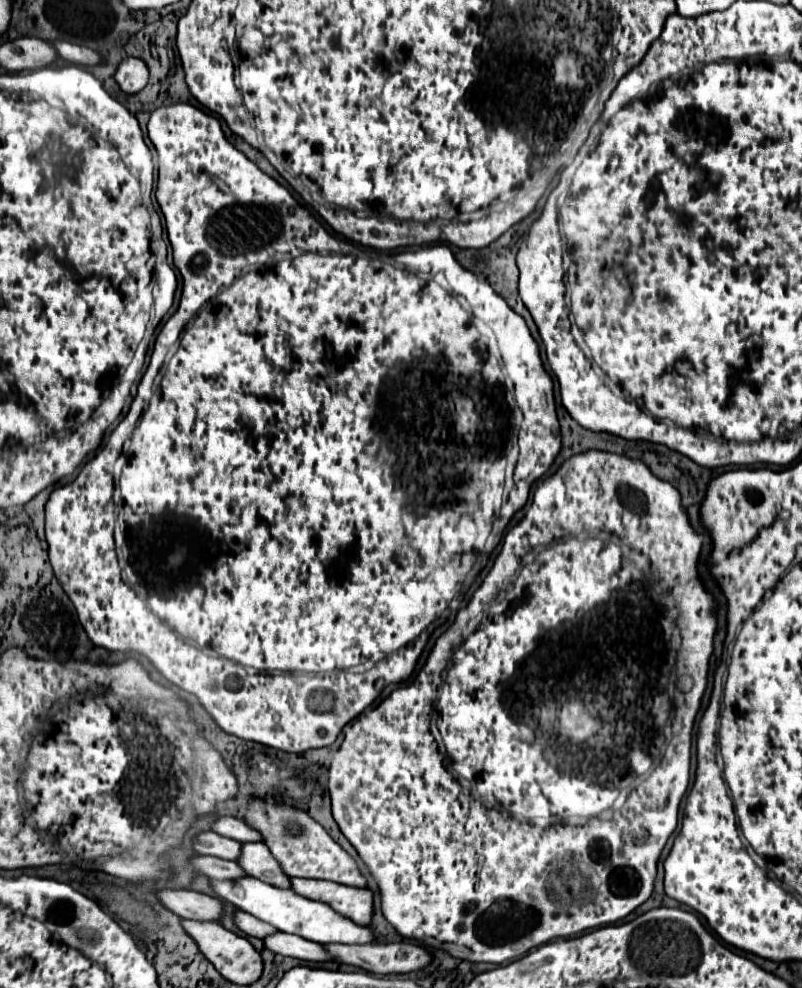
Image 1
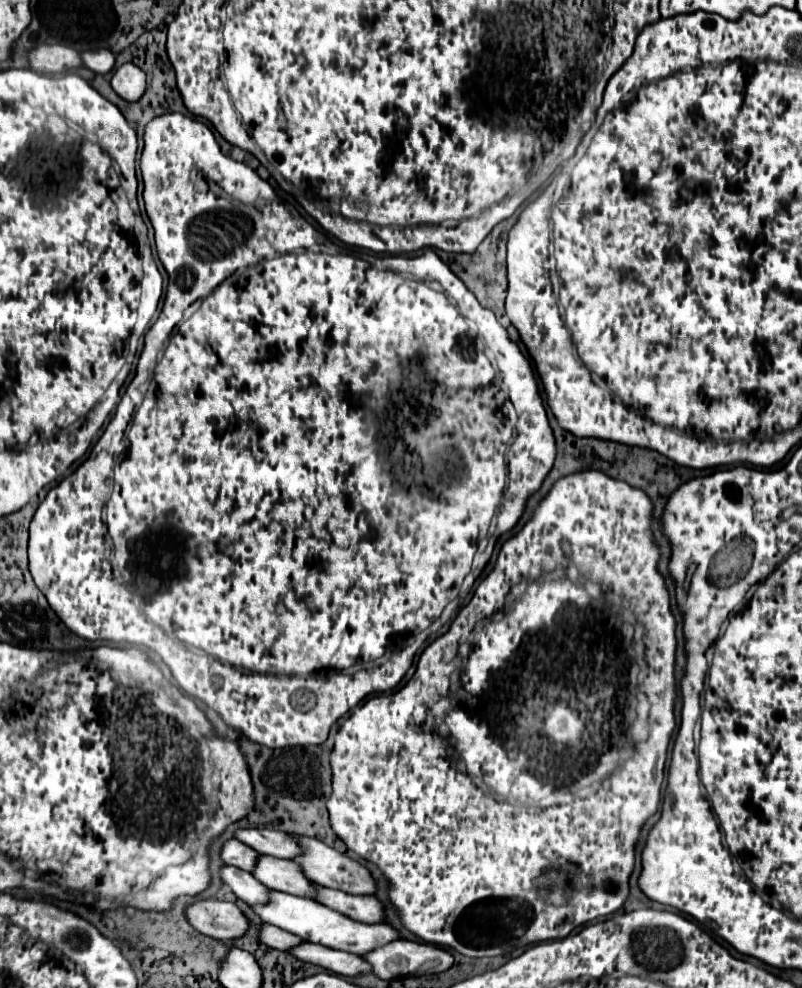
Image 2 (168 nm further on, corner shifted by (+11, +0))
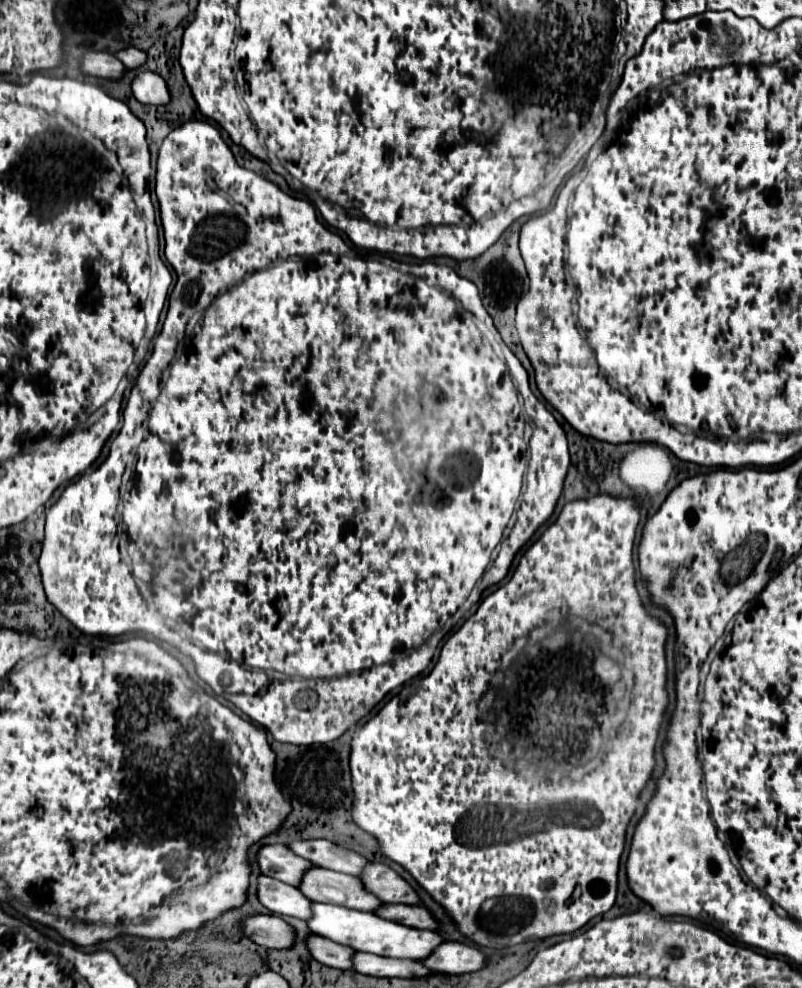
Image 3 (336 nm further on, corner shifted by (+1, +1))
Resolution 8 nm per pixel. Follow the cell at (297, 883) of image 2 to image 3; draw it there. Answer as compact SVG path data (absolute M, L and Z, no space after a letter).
M324 867L310 869L302 879L300 891L316 903L332 903L356 911L372 911L376 905L382 905L358 877Z

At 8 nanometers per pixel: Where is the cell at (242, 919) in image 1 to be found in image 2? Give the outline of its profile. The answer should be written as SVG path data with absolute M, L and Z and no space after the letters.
M262 924L260 932L258 932L258 940L270 948L276 948L276 950L286 950L286 948L292 948L294 944L302 942L302 938L298 938L290 932L286 934L286 930L280 930L272 924Z

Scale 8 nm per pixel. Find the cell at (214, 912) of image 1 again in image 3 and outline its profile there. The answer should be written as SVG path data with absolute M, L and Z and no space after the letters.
M254 915L244 919L244 933L266 949L290 949L296 939L296 931L282 917Z

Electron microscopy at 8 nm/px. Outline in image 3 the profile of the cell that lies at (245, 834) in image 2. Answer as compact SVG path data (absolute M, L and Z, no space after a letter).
M314 839L314 841L294 841L290 843L290 849L312 861L318 867L326 867L332 871L340 871L340 873L348 873L348 875L362 875L364 865L368 865L368 859L364 859L360 853L344 849L332 841L324 841L324 839Z

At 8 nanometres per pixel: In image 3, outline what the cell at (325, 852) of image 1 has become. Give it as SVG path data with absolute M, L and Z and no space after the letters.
M368 863L360 879L366 885L366 889L378 895L378 899L384 903L420 905L420 897L410 887L410 883L404 881L396 871L392 871L384 863Z

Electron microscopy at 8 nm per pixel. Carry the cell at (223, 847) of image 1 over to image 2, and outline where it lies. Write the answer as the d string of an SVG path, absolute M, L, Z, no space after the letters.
M234 838L224 842L224 846L220 850L220 858L224 864L230 864L230 866L236 866L236 868L242 868L248 872L252 872L256 856L258 856L258 852L254 852L250 846L246 846Z

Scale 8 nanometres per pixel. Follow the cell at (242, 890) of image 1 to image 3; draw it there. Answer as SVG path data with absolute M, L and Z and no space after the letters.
M314 903L312 905L312 919L308 921L308 927L312 933L328 937L336 943L348 945L356 951L368 951L374 955L384 955L384 957L406 957L406 959L424 959L430 957L430 953L440 945L444 939L438 933L432 931L422 931L422 929L412 929L406 925L396 925L394 921L384 921L382 917L376 917L374 913L364 913L364 911L352 911L348 907L340 905L324 905L324 903Z

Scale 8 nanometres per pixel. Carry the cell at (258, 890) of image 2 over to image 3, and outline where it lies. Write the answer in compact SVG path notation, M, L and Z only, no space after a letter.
M258 877L258 899L274 915L290 915L308 921L312 917L312 901L300 893L300 889L276 881L272 877Z

